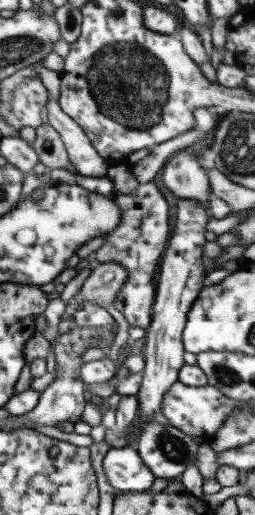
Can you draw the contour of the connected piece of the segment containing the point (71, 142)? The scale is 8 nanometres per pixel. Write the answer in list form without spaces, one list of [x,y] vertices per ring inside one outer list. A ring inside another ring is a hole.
[[[43,66],[35,67],[48,92],[45,122],[60,134],[70,163],[82,176],[92,178],[107,176],[105,171],[107,165],[102,156],[91,146],[91,141],[85,131],[61,111],[59,105],[60,74]]]

